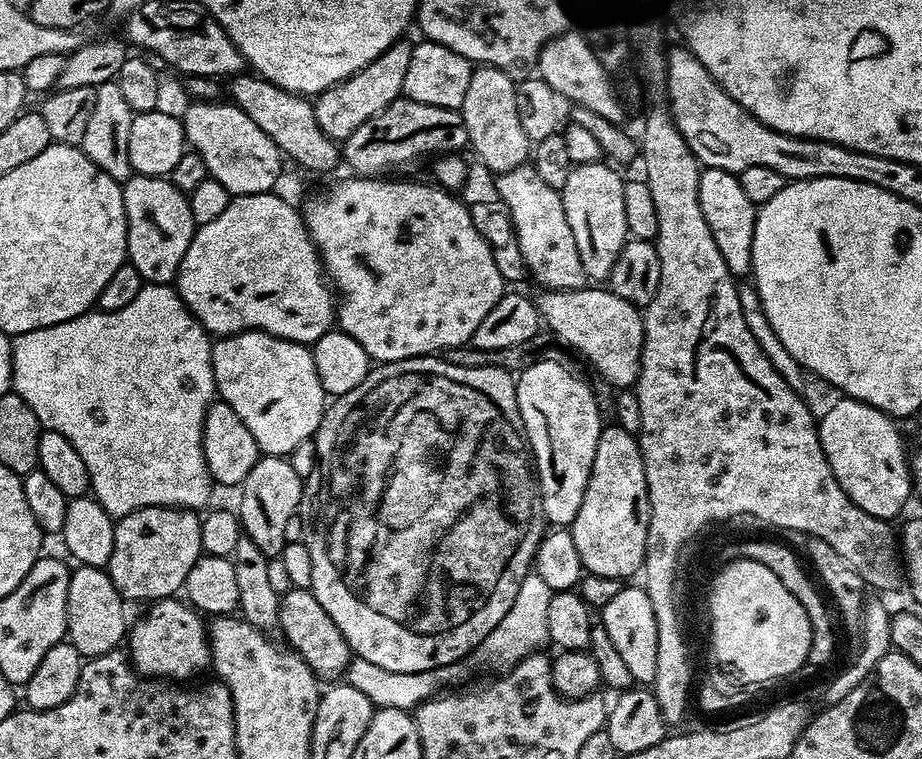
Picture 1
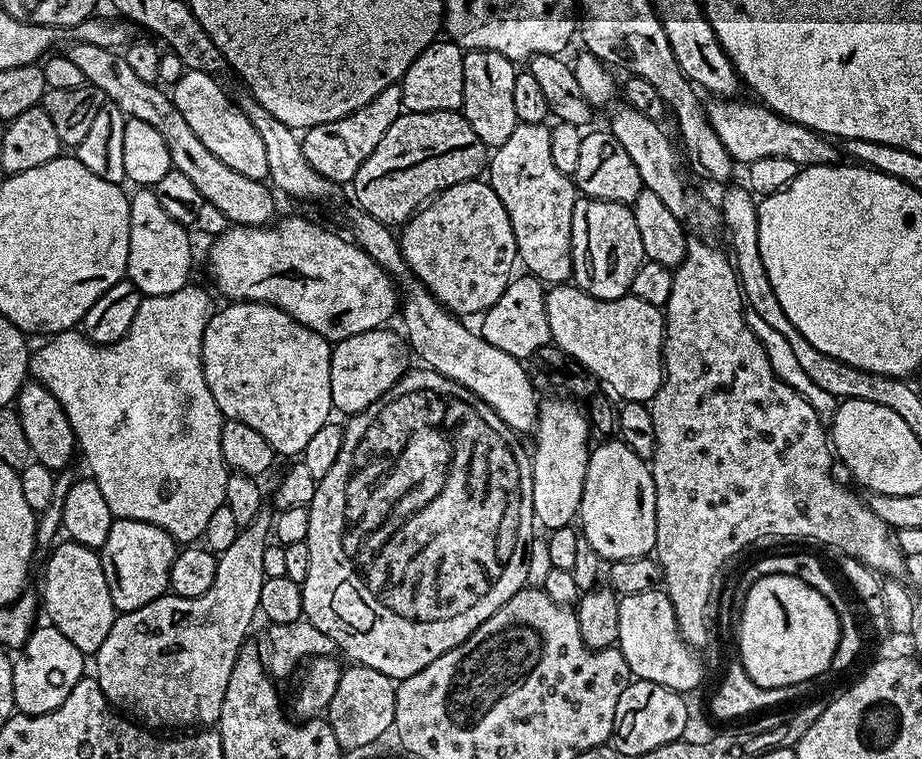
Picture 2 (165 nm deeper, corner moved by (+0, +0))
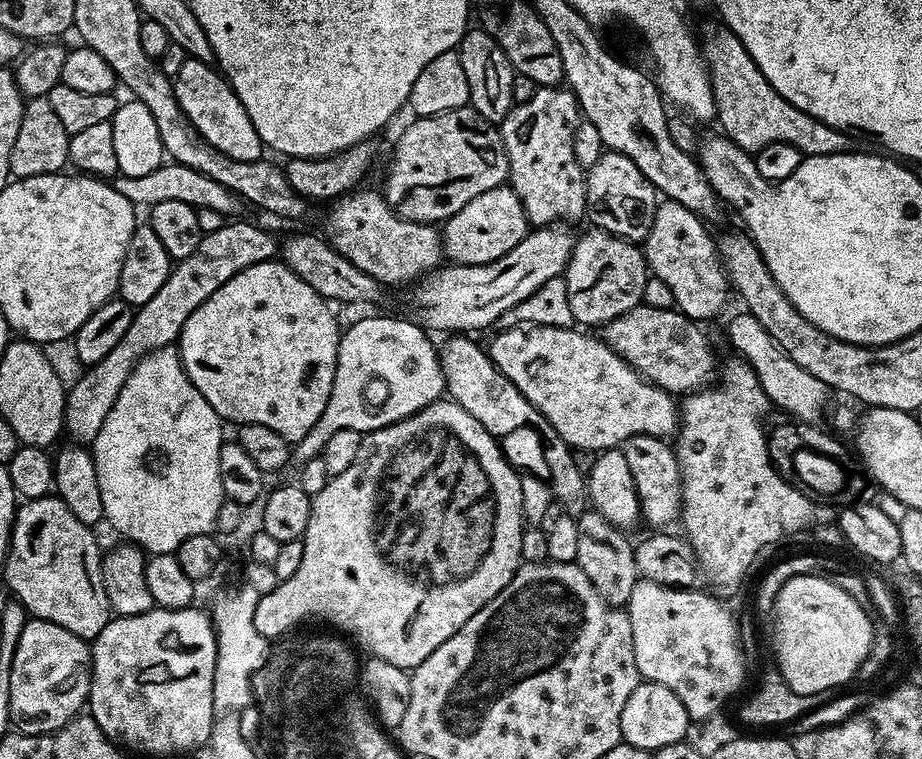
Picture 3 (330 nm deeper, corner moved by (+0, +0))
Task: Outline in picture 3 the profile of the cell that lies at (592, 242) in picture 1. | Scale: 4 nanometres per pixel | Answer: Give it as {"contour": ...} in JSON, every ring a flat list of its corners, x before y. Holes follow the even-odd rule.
{"contour":[[592,228,572,245,566,279,571,319,577,325,603,326,619,315,626,314,644,298,644,287,649,278,648,261,644,253,631,240,623,240,600,228]]}

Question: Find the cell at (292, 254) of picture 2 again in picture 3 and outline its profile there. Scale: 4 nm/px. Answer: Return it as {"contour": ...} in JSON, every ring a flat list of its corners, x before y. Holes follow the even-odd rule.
{"contour":[[557,222,547,226,536,226,529,231,528,235,514,246,502,258,498,258,489,264,458,264,449,263,447,266,439,266,425,276,421,276,415,281,412,292,412,304,416,307,415,323,425,329,436,332,454,332,453,334,474,334,479,328,492,328,496,320,506,310,518,306,526,298,530,298,546,282,557,279,567,269,568,260,572,256,572,245,574,235,567,223]]}

